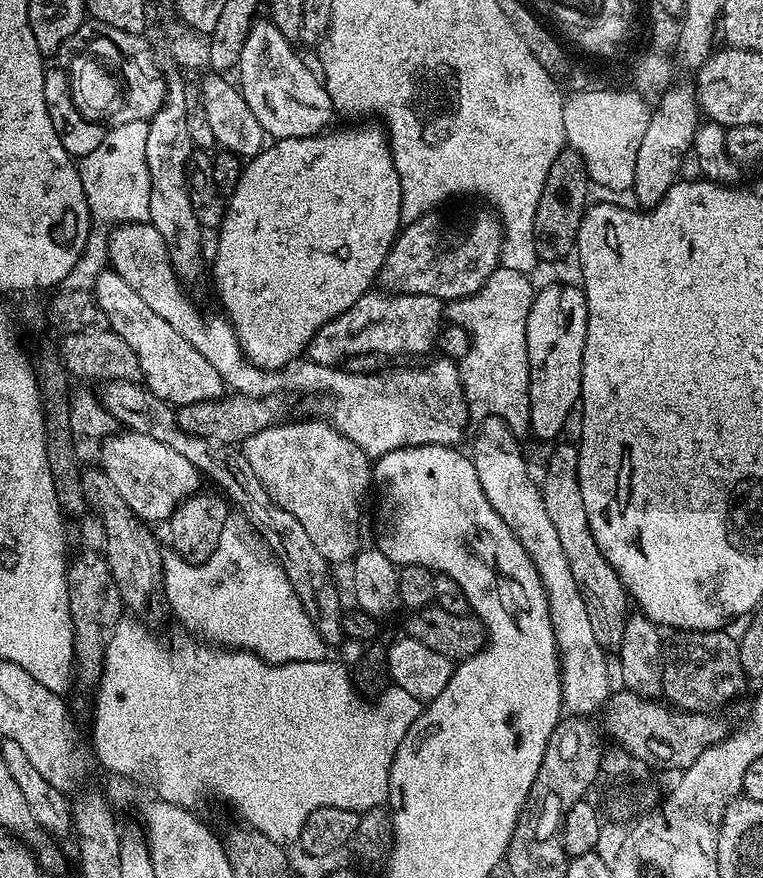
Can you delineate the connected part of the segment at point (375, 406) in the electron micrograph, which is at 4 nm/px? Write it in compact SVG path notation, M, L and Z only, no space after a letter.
M121 223L107 233L108 263L111 271L122 274L123 280L138 293L138 298L170 322L214 370L233 393L241 396L269 396L275 392L325 392L336 399L334 423L350 442L357 444L370 458L390 450L426 446L427 444L459 445L470 425L468 403L460 381L457 361L436 360L429 368L396 368L393 372L343 372L343 367L315 364L304 358L283 370L265 372L254 366L240 348L232 324L217 314L207 320L196 304L184 293L182 283L162 242L162 234L149 223Z

